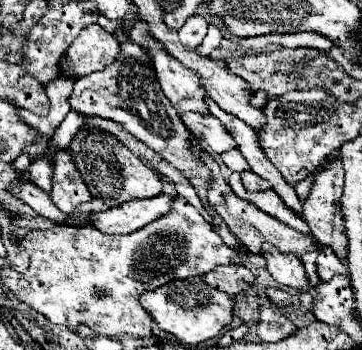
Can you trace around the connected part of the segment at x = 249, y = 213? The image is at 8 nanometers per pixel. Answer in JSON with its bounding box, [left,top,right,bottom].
[203,153,319,257]

